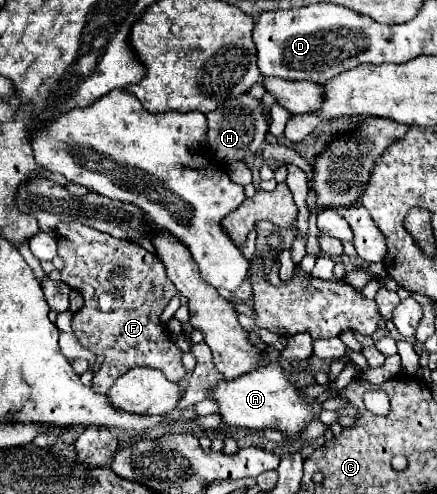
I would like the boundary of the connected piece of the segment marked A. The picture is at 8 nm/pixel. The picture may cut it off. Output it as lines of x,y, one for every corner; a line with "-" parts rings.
280,352
280,358
268,368
260,368
256,372
244,374
236,380
230,382
220,382
210,398
214,398
220,404
220,414
224,416
224,422
228,426
240,426
240,428
250,428
250,430
266,430
274,428
280,430
286,438
298,438
302,430
318,418
320,404
314,400
306,400
300,390
284,376
282,368
282,358
290,358
284,352

